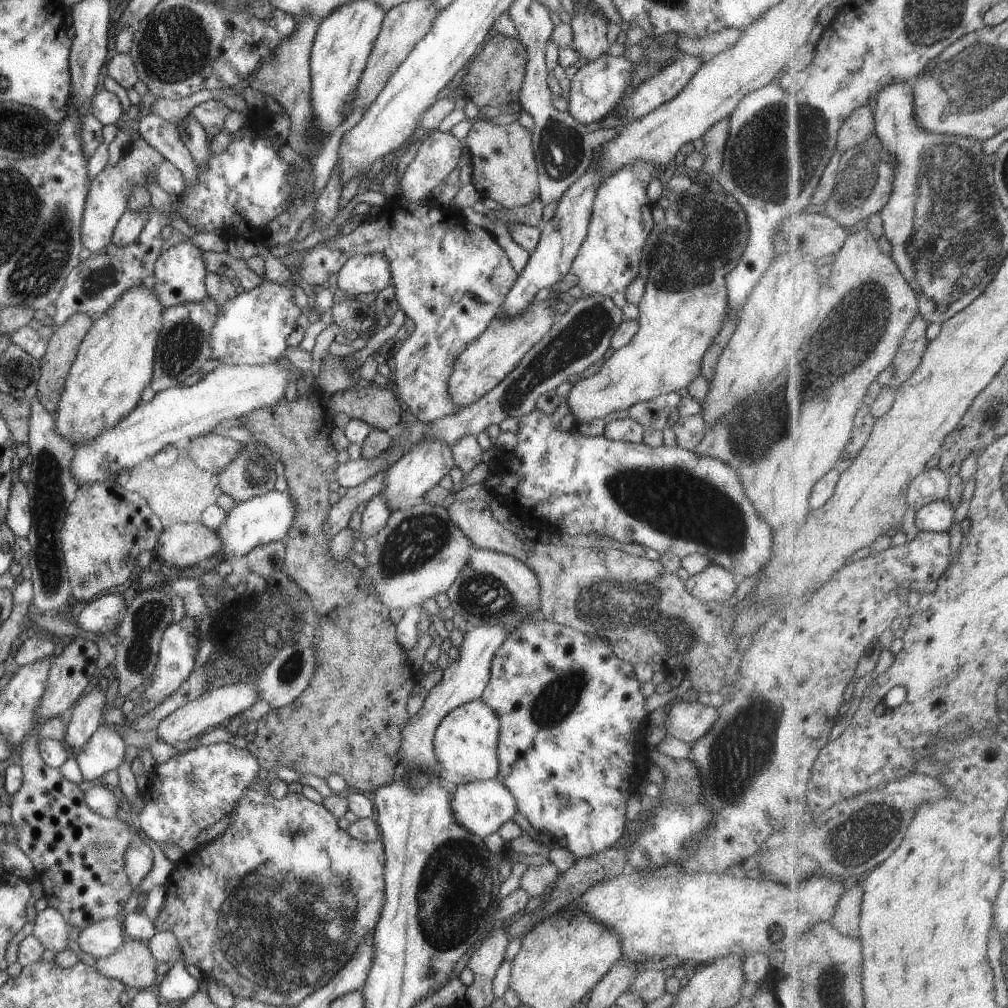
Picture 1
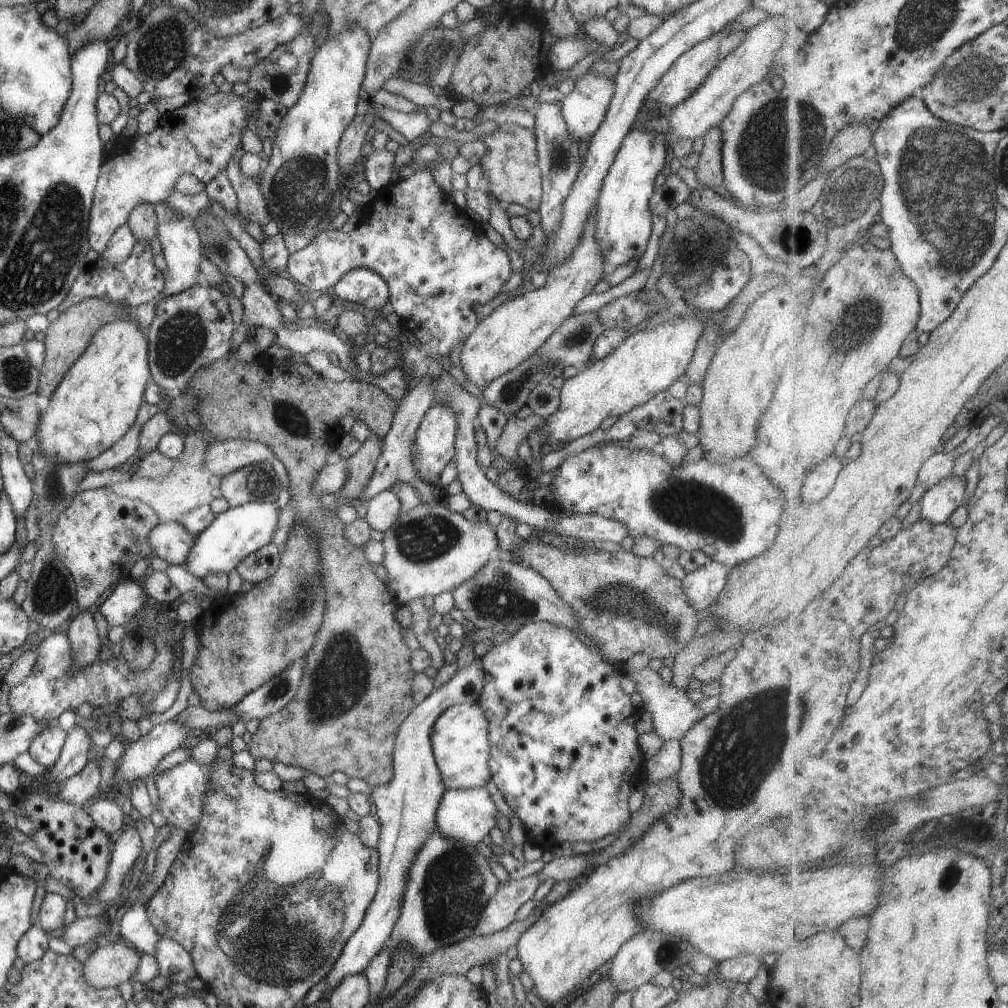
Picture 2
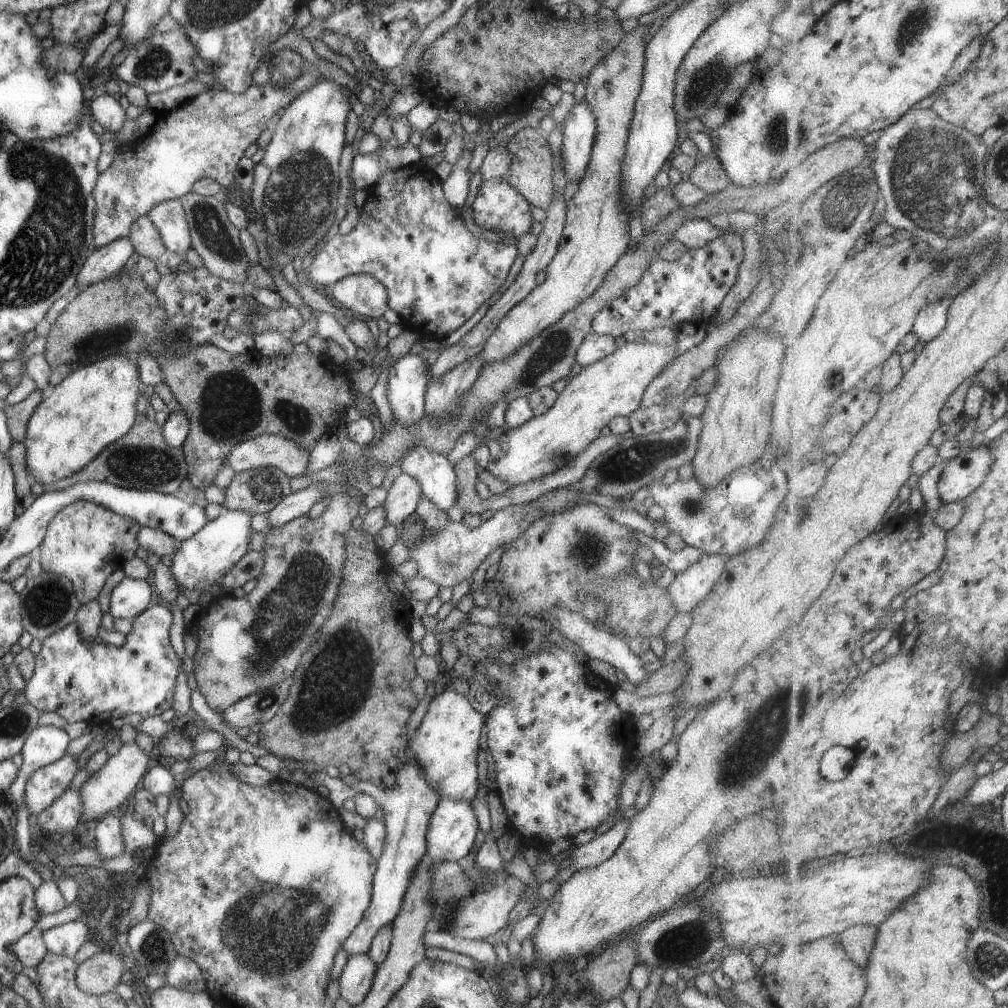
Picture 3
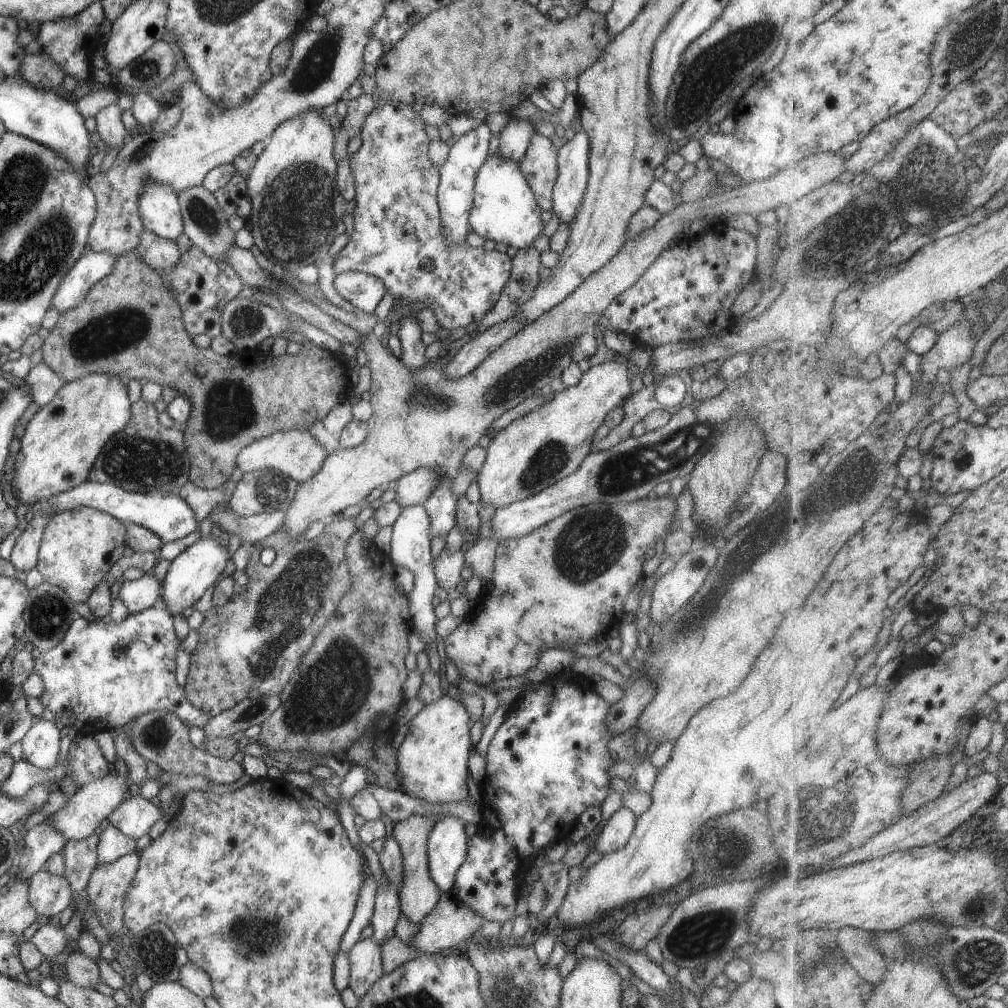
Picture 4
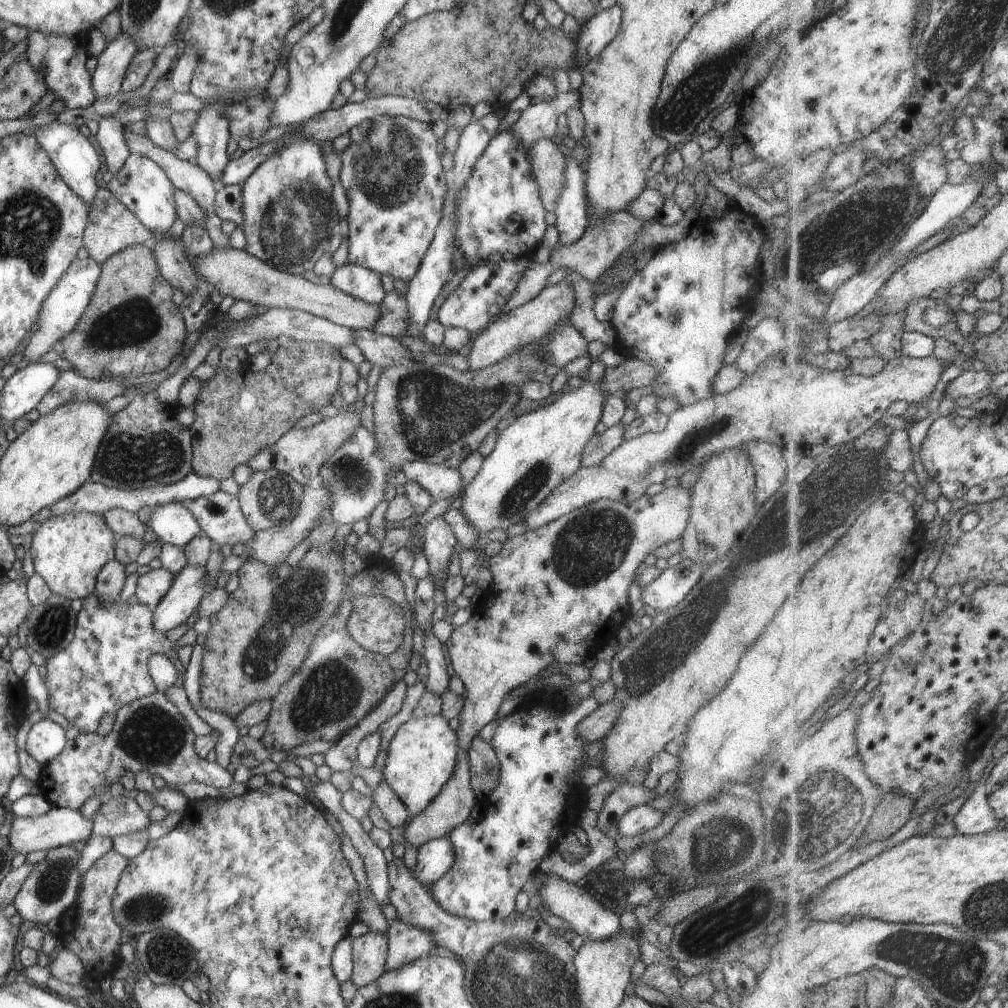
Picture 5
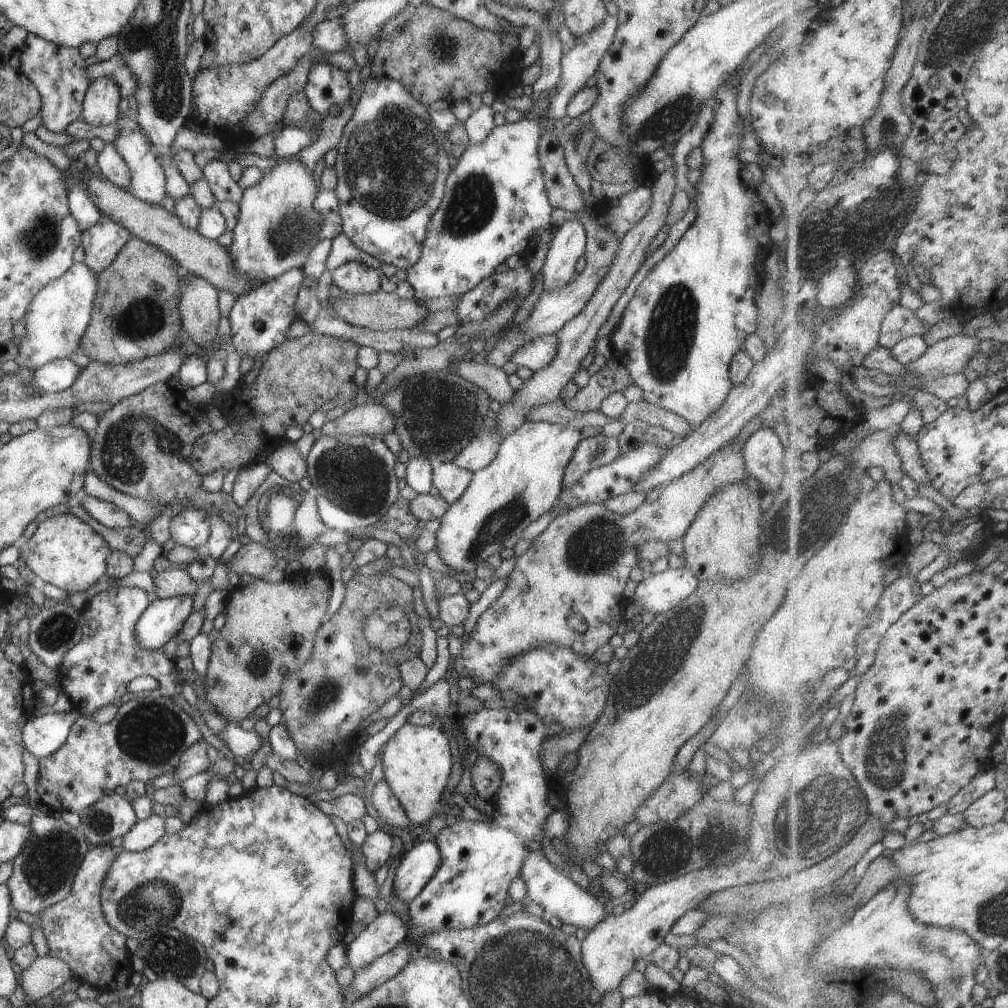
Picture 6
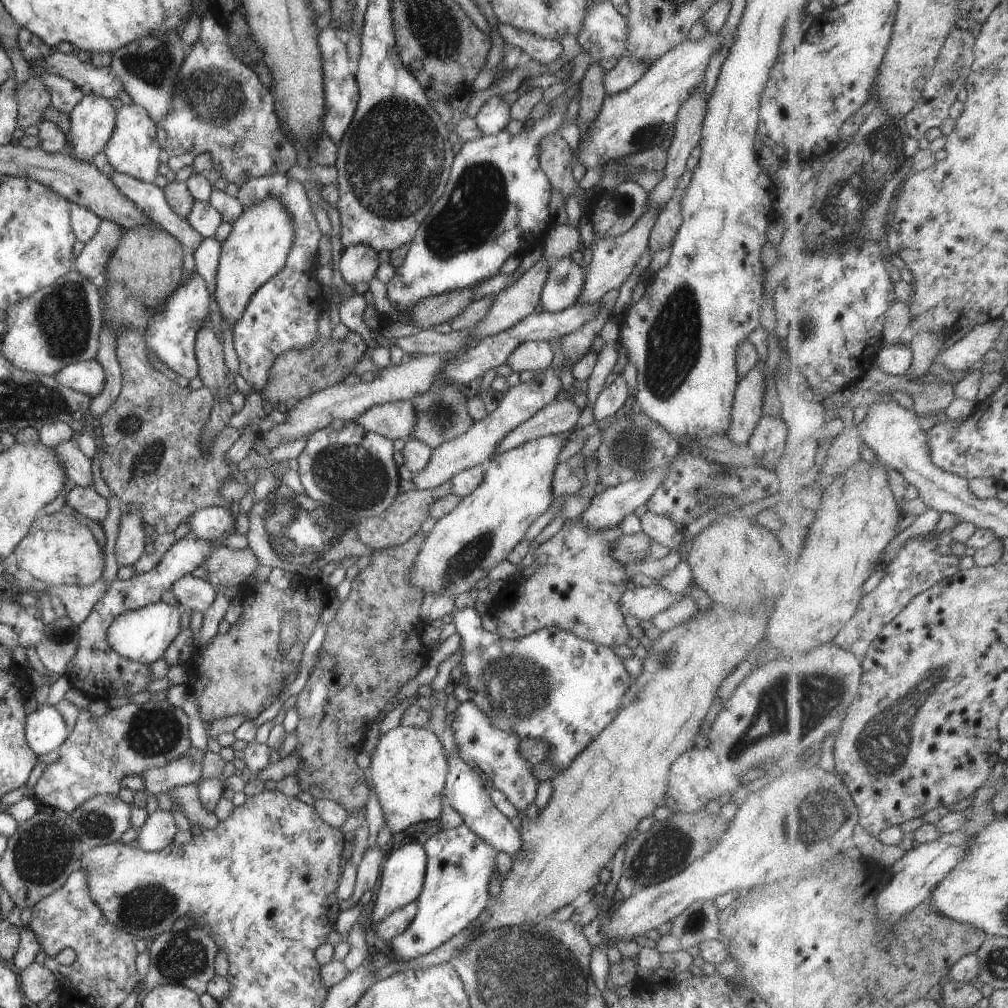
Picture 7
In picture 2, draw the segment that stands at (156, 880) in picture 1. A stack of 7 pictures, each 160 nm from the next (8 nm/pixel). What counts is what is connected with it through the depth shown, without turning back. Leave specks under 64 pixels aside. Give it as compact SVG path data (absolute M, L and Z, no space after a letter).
M139 897L132 900L132 906L123 914L121 920L116 923L116 933L121 940L133 947L140 955L154 955L156 942L160 937L145 912L145 903Z

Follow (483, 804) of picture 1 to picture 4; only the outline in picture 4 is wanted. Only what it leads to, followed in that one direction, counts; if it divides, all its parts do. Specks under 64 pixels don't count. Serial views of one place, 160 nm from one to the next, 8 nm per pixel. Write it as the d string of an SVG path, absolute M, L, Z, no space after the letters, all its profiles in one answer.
M455 816L440 817L431 830L427 830L426 860L429 877L442 893L449 893L455 872L465 861L468 837L463 820Z

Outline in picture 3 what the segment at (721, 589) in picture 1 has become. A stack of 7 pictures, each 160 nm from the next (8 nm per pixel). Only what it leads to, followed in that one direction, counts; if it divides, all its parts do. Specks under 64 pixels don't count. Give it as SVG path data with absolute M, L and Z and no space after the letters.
M703 555L685 570L674 574L666 591L677 613L690 612L708 594L723 572L724 564L725 559L721 555Z

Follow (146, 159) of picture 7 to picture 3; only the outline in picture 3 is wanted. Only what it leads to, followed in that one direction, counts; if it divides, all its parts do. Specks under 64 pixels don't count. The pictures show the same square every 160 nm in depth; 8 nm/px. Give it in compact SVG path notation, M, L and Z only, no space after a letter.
M167 199L155 203L147 211L147 218L156 226L168 253L177 253L184 258L190 246L190 230L185 211L179 199Z

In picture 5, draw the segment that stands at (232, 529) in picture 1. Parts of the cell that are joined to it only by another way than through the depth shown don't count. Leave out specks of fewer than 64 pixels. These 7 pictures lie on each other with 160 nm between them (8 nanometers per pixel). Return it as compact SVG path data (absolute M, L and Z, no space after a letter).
M185 564L173 576L173 582L159 603L152 608L153 628L167 633L171 628L186 622L200 604L205 586L205 566Z

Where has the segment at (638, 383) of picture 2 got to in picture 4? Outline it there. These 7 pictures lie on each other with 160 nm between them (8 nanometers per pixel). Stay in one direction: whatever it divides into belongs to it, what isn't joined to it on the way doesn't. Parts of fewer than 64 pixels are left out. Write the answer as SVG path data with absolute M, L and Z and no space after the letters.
M621 355L613 360L590 366L581 374L581 378L575 386L566 387L559 394L554 394L553 398L542 406L538 406L499 430L491 438L491 443L486 448L483 465L476 474L481 502L491 504L494 508L507 506L511 502L533 496L543 488L553 485L575 472L583 458L592 452L593 434L598 426L604 423L605 416L612 409L622 407L625 404L625 398L632 394L630 382L637 371L631 364L627 355Z

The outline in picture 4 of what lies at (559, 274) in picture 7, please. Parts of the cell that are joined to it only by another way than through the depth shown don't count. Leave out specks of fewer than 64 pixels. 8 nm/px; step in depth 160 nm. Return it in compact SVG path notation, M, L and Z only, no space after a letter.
M583 128L575 130L571 140L564 140L556 157L557 177L552 189L551 211L560 222L569 225L588 178L589 136Z

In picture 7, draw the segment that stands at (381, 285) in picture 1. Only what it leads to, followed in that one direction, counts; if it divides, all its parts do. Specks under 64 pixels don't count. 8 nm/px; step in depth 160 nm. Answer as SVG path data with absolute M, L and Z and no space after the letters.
M355 243L343 248L337 262L341 278L349 286L361 281L368 282L377 267L377 252L365 243Z

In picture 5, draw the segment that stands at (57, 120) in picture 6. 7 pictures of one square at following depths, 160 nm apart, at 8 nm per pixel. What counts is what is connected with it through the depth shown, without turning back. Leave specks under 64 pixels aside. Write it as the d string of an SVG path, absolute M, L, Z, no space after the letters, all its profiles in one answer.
M89 26L84 32L77 32L75 36L44 34L38 31L30 31L27 36L27 49L24 52L27 62L43 76L47 91L53 92L55 99L63 100L68 109L85 109L95 99L91 88L92 76L85 68L88 59L85 38L91 28Z

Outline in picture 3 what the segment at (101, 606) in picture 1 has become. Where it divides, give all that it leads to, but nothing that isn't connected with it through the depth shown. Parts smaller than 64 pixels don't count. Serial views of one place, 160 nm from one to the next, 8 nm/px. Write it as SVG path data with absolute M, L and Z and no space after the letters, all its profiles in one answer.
M123 577L111 590L108 613L112 618L131 620L143 612L151 600L151 588L145 579Z

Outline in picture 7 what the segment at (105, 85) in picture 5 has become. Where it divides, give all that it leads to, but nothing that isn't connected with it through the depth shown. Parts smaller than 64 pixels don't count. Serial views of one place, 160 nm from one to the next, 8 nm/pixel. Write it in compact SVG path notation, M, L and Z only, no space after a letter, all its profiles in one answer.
M90 93L84 95L70 111L67 119L70 121L66 135L68 156L77 161L91 162L93 157L104 151L114 128L115 112L109 99Z

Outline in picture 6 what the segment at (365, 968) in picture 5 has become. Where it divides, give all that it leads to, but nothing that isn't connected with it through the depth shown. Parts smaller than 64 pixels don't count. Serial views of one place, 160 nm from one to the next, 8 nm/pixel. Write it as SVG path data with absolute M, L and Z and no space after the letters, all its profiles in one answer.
M384 906L380 907L377 918L346 946L349 968L357 972L367 968L379 956L392 951L398 943L407 939L403 926L405 924L397 914Z

